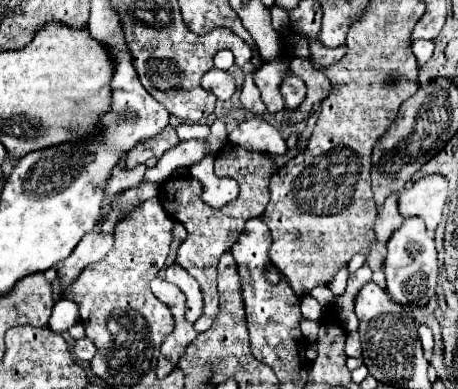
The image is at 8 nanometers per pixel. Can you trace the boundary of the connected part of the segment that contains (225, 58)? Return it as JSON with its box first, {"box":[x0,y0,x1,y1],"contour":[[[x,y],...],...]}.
{"box":[215,49,233,71],"contour":[[[227,49],[219,51],[219,53],[215,55],[215,67],[221,67],[223,71],[231,69],[231,67],[233,67],[233,53],[227,51]]]}

